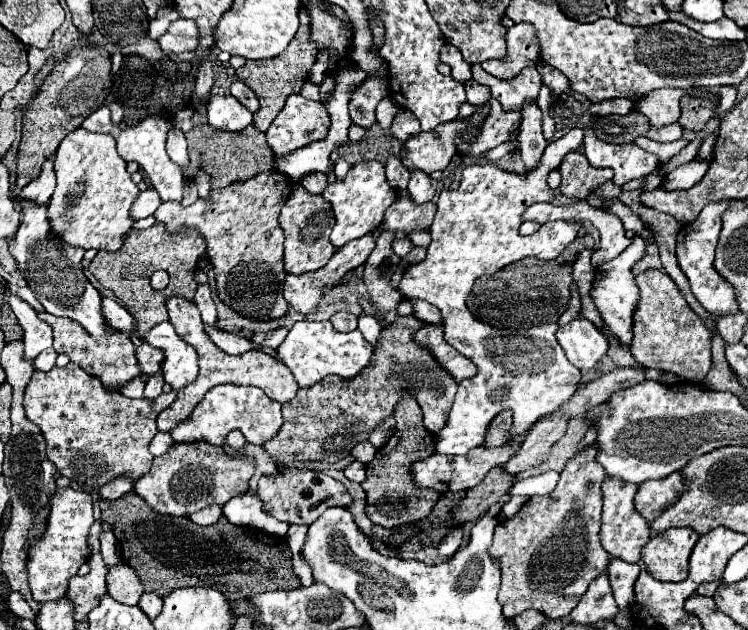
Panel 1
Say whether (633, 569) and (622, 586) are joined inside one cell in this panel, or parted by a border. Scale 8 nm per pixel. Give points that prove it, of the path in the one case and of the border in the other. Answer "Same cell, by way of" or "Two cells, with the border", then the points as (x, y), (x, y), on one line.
Same cell, by way of (629, 578)

